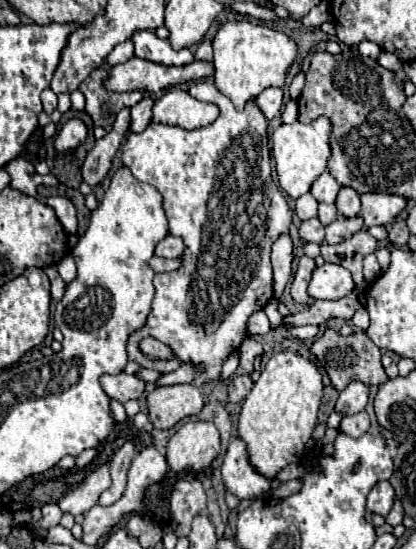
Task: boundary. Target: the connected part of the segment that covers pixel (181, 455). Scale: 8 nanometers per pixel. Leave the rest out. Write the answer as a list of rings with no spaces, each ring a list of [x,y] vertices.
[[[207,421],[185,423],[167,443],[167,465],[171,471],[203,471],[219,455],[219,431]]]

